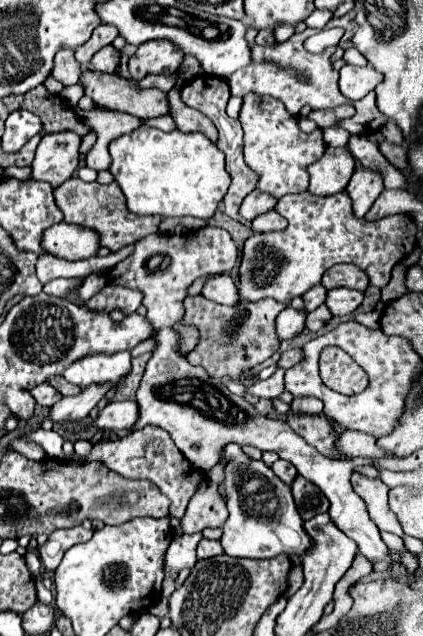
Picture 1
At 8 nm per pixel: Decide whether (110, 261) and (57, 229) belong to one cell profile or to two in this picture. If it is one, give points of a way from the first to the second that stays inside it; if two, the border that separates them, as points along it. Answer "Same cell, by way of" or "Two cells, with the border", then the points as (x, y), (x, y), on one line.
Two cells, with the border (45, 253), (51, 254), (52, 256), (58, 258), (63, 258), (64, 260), (71, 261), (85, 260), (91, 258), (92, 256), (97, 256)

